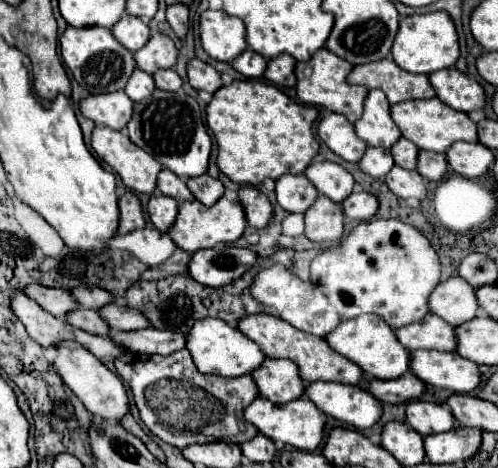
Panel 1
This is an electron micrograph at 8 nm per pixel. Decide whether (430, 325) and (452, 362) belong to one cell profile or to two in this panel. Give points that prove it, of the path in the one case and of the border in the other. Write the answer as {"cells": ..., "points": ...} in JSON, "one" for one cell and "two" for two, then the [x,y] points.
{"cells":"two","points":[[410,353],[413,353],[415,350],[420,349],[447,352],[454,351]]}

